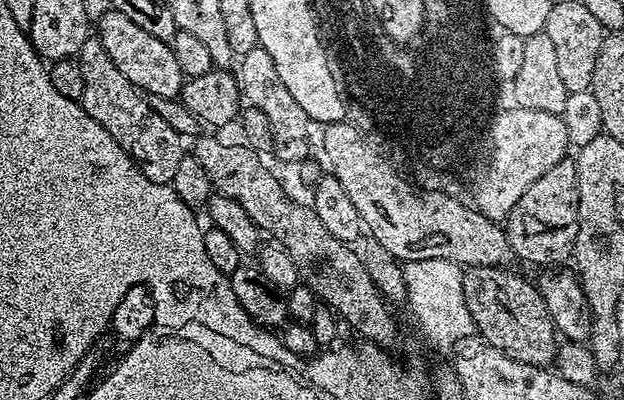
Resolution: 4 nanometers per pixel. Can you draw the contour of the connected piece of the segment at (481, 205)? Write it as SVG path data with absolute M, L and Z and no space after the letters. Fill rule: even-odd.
M519 106L497 111L492 123L492 200L479 200L474 205L476 211L497 222L507 221L514 202L526 194L526 186L542 178L550 166L558 166L568 151L566 126L560 116Z

